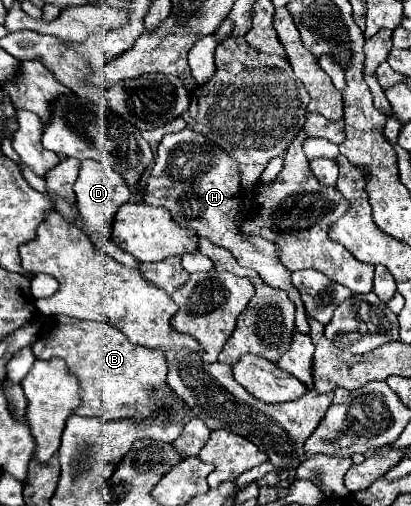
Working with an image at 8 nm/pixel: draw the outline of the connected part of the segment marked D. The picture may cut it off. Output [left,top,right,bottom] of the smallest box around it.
[75,159,131,239]

